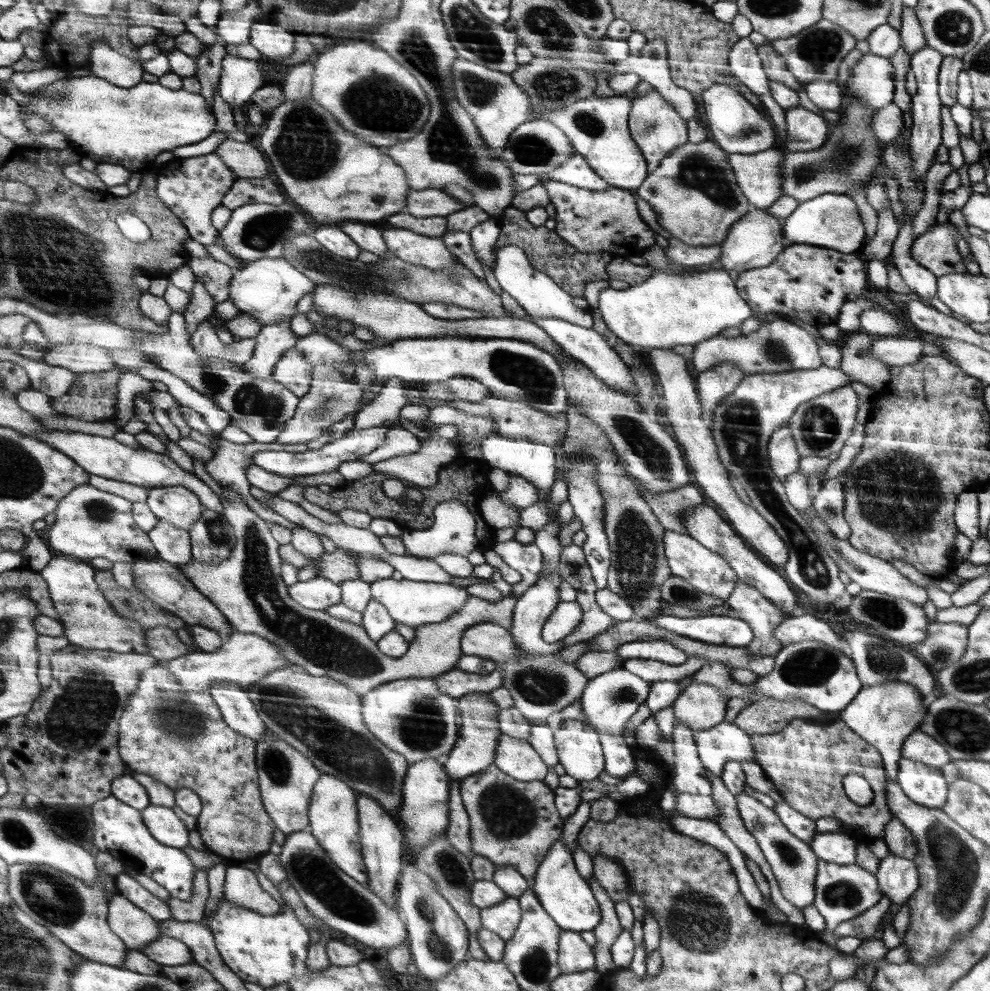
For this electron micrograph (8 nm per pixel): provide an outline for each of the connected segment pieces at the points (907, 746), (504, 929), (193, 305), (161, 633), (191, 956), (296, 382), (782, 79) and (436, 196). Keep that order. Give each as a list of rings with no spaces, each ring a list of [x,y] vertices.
[[[919,728],[903,742],[900,754],[902,758],[936,766],[937,769],[952,761],[939,742]]]
[[[508,897],[500,905],[489,906],[481,911],[483,928],[495,932],[505,941],[510,940],[522,920],[519,898]]]
[[[197,280],[193,299],[189,302],[185,312],[190,338],[192,338],[194,332],[198,332],[203,322],[206,322],[215,314],[215,308],[218,305],[219,302],[214,300],[214,297],[207,291],[204,281]]]
[[[160,626],[147,632],[150,655],[161,662],[169,662],[175,658],[192,654],[188,646],[182,642],[178,632],[168,626]]]
[[[166,934],[142,951],[163,966],[178,966],[195,962],[195,954],[187,942]]]
[[[294,347],[289,348],[276,363],[273,378],[297,397],[304,396],[311,385],[313,366]]]
[[[769,41],[768,43],[757,46],[756,52],[760,56],[764,72],[769,80],[787,84],[790,88],[796,89],[799,92],[804,84],[788,70],[785,58],[774,50],[772,42]]]
[[[412,190],[412,194],[408,194],[408,214],[416,216],[416,218],[424,218],[424,216],[447,217],[450,214],[465,210],[466,205],[462,205],[460,201],[452,198],[448,194],[444,194],[442,190]]]

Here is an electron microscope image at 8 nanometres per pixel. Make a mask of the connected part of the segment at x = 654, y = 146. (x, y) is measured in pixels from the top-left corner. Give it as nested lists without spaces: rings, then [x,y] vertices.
[[[656,90],[635,98],[630,112],[630,132],[631,138],[638,144],[647,160],[649,172],[657,169],[669,153],[688,143],[687,120]]]

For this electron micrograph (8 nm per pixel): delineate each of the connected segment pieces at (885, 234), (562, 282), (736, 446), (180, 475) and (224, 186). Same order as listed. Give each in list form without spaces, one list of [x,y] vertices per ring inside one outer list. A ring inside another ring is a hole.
[[[891,209],[882,212],[882,214],[877,214],[877,216],[878,224],[875,237],[866,241],[860,252],[864,253],[868,260],[874,258],[874,260],[882,261],[883,258],[890,256],[896,237],[899,236],[899,229],[898,222]]]
[[[513,206],[504,210],[496,218],[500,225],[500,234],[495,243],[494,251],[501,250],[505,246],[517,246],[523,250],[532,268],[546,274],[552,281],[562,288],[564,292],[574,297],[584,297],[585,286],[589,282],[609,281],[607,274],[608,263],[614,258],[606,252],[580,253],[572,247],[560,235],[545,225],[533,225],[527,219],[527,212],[518,210]]]
[[[824,365],[785,373],[746,375],[739,382],[738,388],[719,402],[709,422],[721,463],[743,486],[751,506],[787,543],[790,556],[783,566],[787,580],[794,585],[794,589],[799,588],[810,599],[822,602],[834,602],[844,594],[844,583],[838,580],[840,570],[820,546],[815,532],[802,514],[788,502],[786,488],[772,470],[768,446],[776,430],[789,425],[800,405],[850,383],[848,374],[840,367]]]
[[[72,430],[45,432],[45,434],[38,434],[36,438],[42,439],[47,443],[52,443],[61,451],[71,455],[72,458],[76,459],[77,463],[80,463],[80,466],[91,471],[92,474],[105,476],[106,478],[124,483],[130,482],[140,486],[150,486],[151,488],[181,484],[193,490],[201,498],[201,501],[206,507],[220,511],[223,515],[225,514],[225,503],[223,502],[222,496],[215,490],[212,490],[212,488],[197,475],[181,467],[167,452],[158,453],[144,448],[139,449],[138,447],[120,442],[115,436],[106,438],[106,436]]]
[[[218,152],[195,158],[173,158],[158,171],[158,196],[175,214],[178,214],[191,232],[192,239],[205,246],[217,244],[221,230],[216,228],[213,215],[223,206],[224,199],[235,187],[238,178]]]

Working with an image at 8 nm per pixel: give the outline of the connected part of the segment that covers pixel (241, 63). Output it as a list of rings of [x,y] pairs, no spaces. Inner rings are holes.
[[[228,56],[223,62],[223,77],[219,82],[221,95],[233,106],[240,108],[250,101],[252,94],[268,84],[261,61]]]

